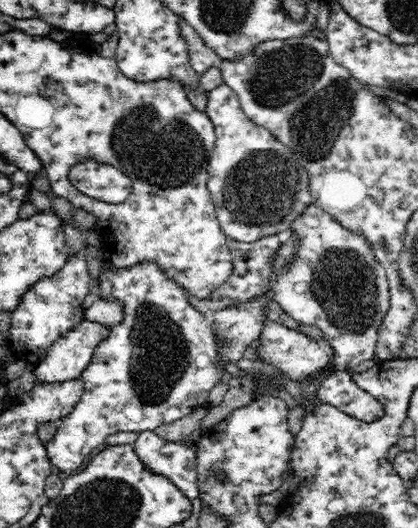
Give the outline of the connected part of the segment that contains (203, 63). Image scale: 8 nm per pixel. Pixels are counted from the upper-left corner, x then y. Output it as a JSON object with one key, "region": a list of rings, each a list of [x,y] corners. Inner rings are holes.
{"region":[[[180,16],[179,33],[187,41],[187,53],[189,53],[191,68],[198,75],[207,72],[211,67],[219,66],[221,59],[217,56],[217,53],[213,52],[194,27],[189,26]]]}

